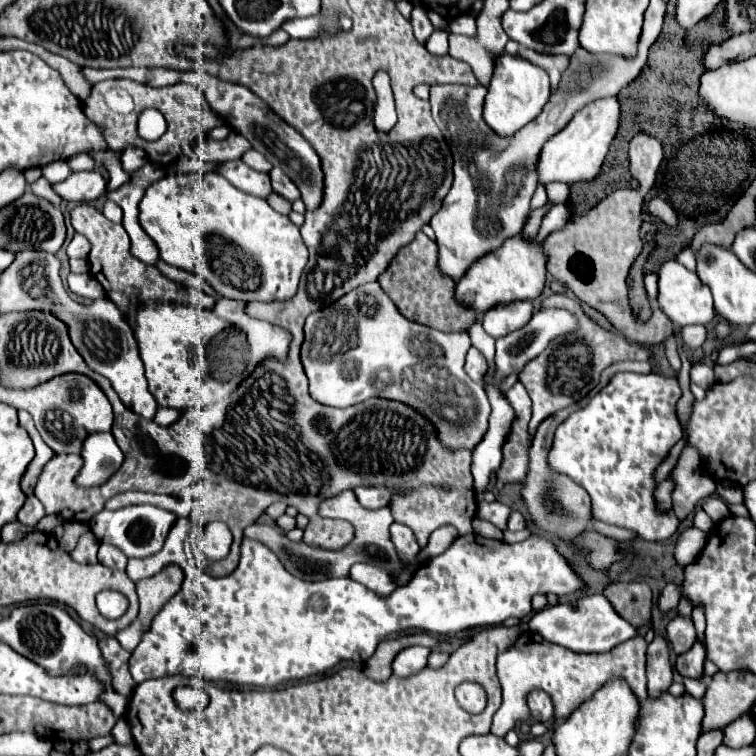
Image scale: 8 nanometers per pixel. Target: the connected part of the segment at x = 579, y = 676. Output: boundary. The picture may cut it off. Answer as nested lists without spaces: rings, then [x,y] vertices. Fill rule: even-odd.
[[[647,622],[643,628],[637,628],[637,636],[631,640],[625,640],[623,644],[617,644],[609,652],[601,654],[583,654],[583,652],[573,652],[569,648],[563,648],[559,644],[551,644],[543,640],[537,632],[523,632],[511,648],[501,652],[497,656],[497,676],[499,684],[503,690],[503,702],[501,708],[495,712],[493,722],[491,722],[491,734],[503,738],[509,730],[512,730],[520,721],[527,721],[532,717],[527,706],[527,694],[533,688],[545,690],[555,708],[555,720],[565,720],[571,710],[575,710],[581,702],[589,700],[593,692],[597,692],[601,686],[605,686],[613,678],[621,678],[627,682],[631,692],[635,692],[637,700],[641,702],[647,698],[647,680],[645,680],[645,634],[651,630],[651,622]]]

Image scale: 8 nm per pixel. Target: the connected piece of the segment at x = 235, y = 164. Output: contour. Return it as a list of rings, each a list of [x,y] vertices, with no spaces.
[[[231,160],[231,162],[219,164],[217,174],[225,176],[235,188],[239,188],[247,194],[255,194],[259,198],[267,198],[273,192],[269,174],[257,172],[257,170],[249,168],[247,164],[243,164],[241,160]]]

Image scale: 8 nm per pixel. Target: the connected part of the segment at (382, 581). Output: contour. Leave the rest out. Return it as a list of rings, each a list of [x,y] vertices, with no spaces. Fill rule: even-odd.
[[[356,563],[351,568],[351,578],[359,580],[361,584],[365,584],[367,588],[381,596],[387,596],[397,586],[395,580],[384,569],[371,564]]]

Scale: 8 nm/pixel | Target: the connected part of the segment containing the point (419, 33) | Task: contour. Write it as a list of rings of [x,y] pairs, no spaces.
[[[415,6],[413,8],[411,24],[413,24],[413,33],[417,41],[425,44],[433,32],[433,26],[431,20],[429,20],[429,16],[427,16],[427,10],[423,6]]]

